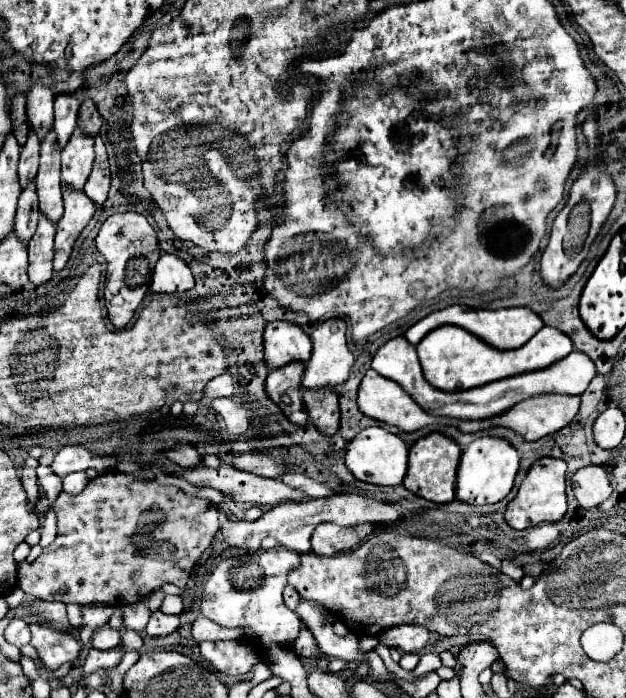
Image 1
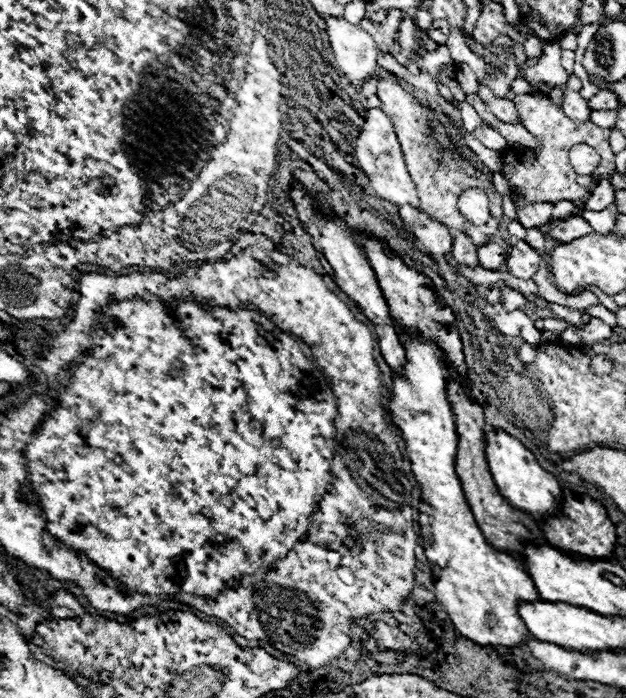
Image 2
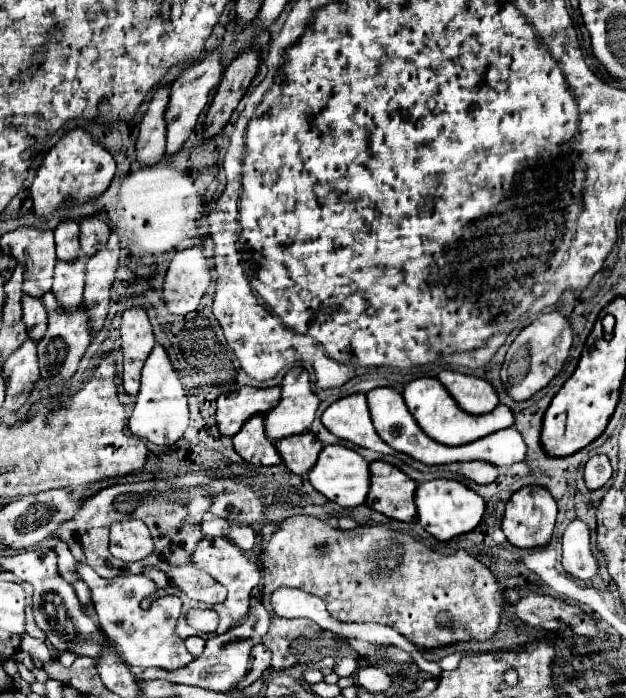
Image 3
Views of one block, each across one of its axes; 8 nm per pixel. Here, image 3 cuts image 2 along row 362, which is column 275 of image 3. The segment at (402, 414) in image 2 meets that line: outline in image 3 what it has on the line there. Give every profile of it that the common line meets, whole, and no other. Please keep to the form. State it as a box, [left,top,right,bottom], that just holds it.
[264,368,320,442]

